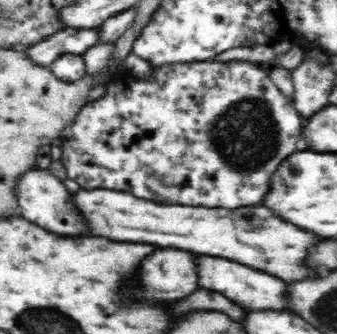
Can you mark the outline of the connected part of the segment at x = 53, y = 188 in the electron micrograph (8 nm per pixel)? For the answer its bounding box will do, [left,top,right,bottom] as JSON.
[19,168,94,236]

